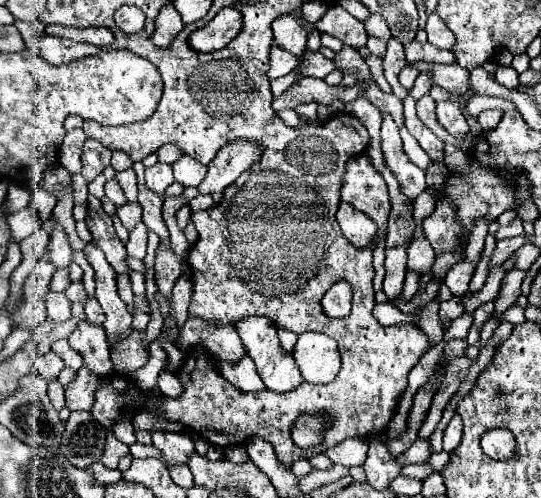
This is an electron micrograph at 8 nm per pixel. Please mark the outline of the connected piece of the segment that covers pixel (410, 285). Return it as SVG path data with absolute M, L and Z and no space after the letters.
M407 272L407 278L405 278L405 284L403 284L403 292L401 296L397 298L397 302L403 302L403 300L411 300L415 294L417 294L417 282L419 282L419 274L415 272Z

